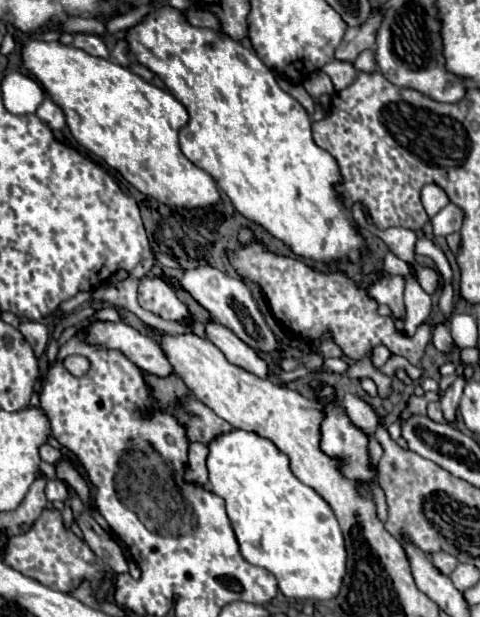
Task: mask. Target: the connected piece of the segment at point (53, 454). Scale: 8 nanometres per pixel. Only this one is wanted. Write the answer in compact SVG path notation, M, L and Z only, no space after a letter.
M43 444L43 446L39 448L39 454L41 454L41 460L45 460L45 462L49 462L49 464L55 464L55 462L63 456L57 448L53 448L53 446L49 446L49 444Z

